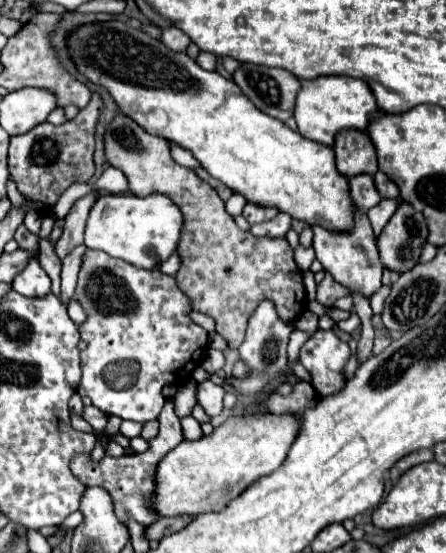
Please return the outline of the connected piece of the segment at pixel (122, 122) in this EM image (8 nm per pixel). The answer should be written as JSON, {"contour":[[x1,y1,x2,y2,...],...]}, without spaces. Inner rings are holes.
{"contour":[[114,116,106,128,104,156,110,166,124,172,132,194,166,194,182,210,184,226,178,242,182,266,176,274,178,288,190,298,192,310,216,320,216,332,230,342,230,348,238,348,244,342,248,318,264,298,274,300,282,320,294,322,300,318,308,300,302,272,294,262,286,238,256,238,240,230,216,190,200,180,194,170,178,166,164,138,148,134,128,116]]}

